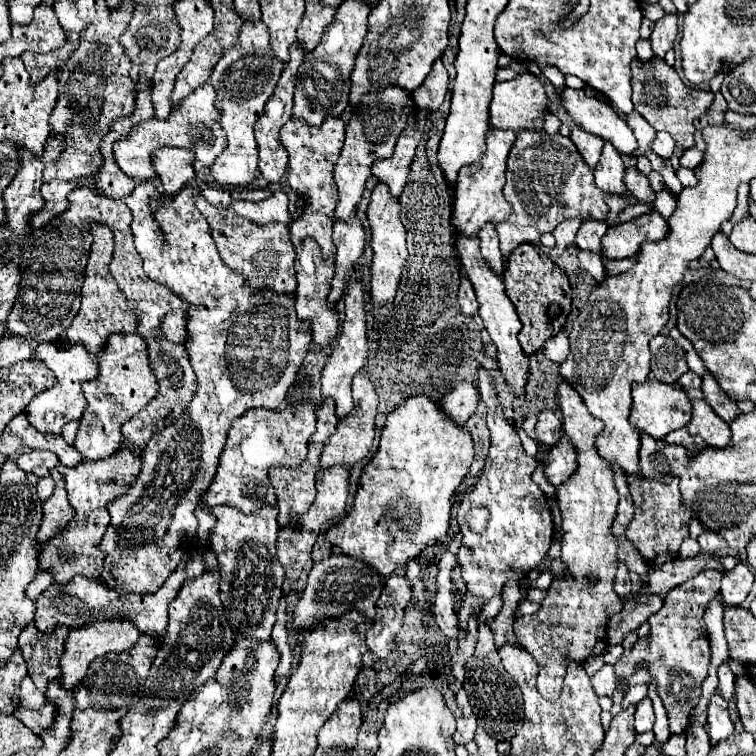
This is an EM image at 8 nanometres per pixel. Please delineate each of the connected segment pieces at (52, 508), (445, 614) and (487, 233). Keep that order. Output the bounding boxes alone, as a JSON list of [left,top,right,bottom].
[[38,470,74,544],[434,568,456,636],[480,224,504,276]]

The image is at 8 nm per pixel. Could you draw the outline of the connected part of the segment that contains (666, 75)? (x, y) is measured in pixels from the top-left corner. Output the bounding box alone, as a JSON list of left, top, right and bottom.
[632,56,714,148]

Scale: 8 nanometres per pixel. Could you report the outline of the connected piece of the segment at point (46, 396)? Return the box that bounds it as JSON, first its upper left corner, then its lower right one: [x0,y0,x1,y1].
[26,342,98,434]

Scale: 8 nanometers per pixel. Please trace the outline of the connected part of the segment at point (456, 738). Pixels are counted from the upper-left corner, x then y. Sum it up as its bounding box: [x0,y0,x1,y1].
[452,714,478,746]

